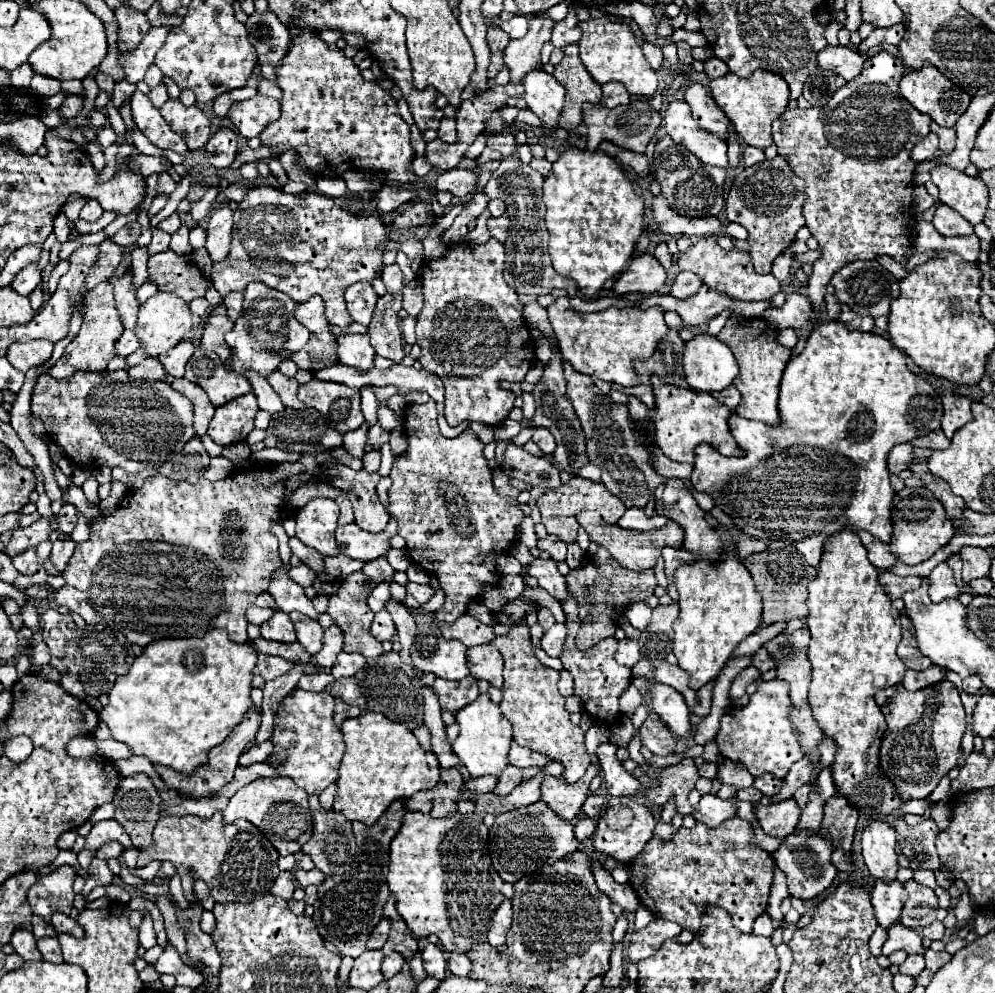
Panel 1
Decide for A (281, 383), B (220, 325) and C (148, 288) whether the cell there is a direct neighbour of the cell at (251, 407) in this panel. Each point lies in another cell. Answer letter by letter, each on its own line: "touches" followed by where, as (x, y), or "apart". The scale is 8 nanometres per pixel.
A: apart
B: apart
C: apart

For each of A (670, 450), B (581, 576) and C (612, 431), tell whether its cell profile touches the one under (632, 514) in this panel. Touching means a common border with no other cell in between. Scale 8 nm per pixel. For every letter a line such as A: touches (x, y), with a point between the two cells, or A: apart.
A: apart
B: apart
C: touches (636, 506)

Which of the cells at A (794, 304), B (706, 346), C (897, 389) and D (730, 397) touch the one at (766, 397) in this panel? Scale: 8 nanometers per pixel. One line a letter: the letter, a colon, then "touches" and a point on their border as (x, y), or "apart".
A: touches (769, 323)
B: touches (733, 355)
C: touches (777, 404)
D: touches (740, 394)

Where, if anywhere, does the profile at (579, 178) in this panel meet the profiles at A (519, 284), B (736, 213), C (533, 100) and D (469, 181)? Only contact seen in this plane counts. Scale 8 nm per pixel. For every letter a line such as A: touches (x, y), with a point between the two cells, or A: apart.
A: touches (548, 243)
B: apart
C: apart
D: apart

